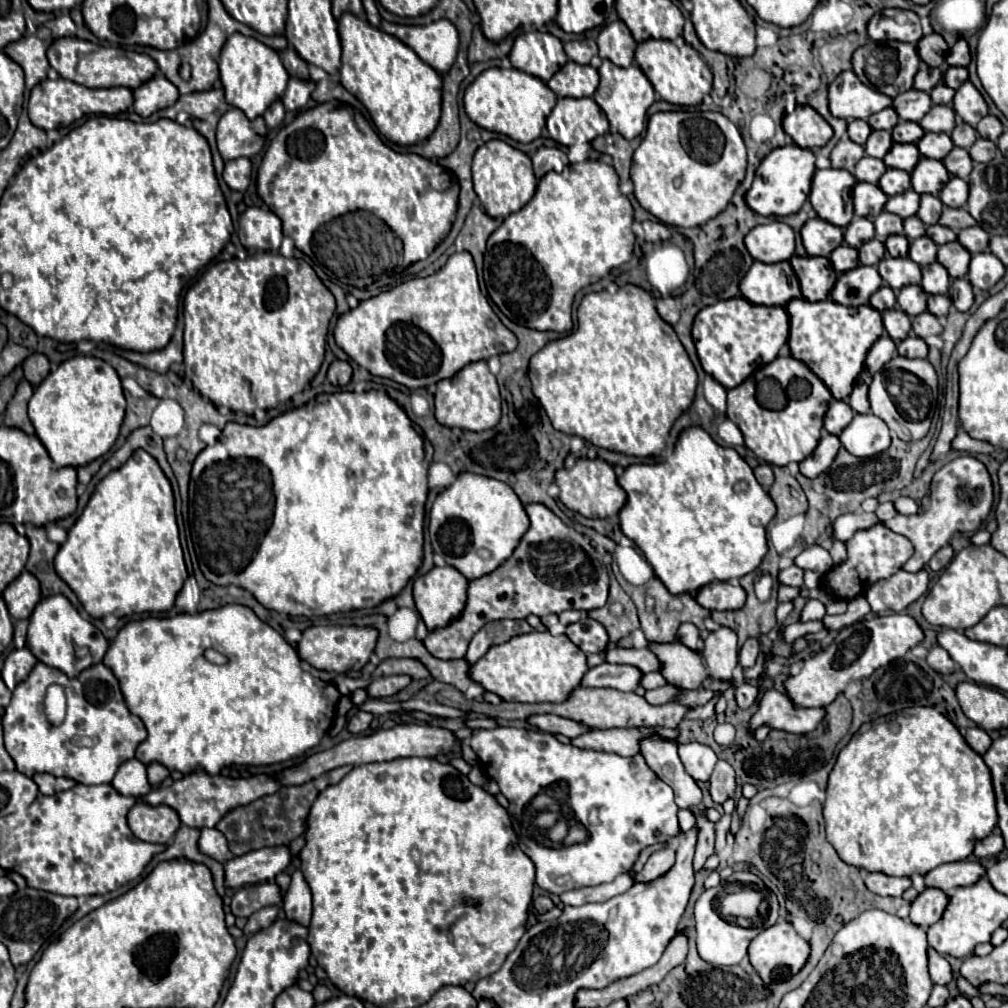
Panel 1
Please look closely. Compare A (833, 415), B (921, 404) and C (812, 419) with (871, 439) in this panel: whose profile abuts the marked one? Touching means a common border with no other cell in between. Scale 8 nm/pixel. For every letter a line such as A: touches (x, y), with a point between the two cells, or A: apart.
A: touches (848, 424)
B: touches (880, 418)
C: apart

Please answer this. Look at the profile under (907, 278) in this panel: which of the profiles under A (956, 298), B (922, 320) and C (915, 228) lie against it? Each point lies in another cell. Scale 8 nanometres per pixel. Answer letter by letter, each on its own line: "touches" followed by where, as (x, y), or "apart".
A: apart
B: apart
C: apart

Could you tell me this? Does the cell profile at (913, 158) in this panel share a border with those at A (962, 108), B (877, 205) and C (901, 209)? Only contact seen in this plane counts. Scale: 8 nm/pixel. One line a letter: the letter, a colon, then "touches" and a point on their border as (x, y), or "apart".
A: apart
B: apart
C: apart

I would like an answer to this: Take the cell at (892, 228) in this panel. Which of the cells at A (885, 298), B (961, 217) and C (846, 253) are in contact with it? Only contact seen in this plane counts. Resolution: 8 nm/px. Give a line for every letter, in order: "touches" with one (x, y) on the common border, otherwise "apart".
A: apart
B: apart
C: apart

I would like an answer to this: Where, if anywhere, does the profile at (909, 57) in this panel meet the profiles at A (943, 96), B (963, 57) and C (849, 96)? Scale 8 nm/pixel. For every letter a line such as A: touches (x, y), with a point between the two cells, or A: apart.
A: apart
B: apart
C: touches (869, 86)

